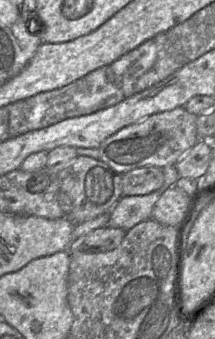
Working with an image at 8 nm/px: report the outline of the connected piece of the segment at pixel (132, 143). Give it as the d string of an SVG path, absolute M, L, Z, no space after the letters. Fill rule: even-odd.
M181 106L170 111L152 114L123 127L101 143L98 148L99 160L120 174L144 166L174 166L199 140L196 132L197 116Z

